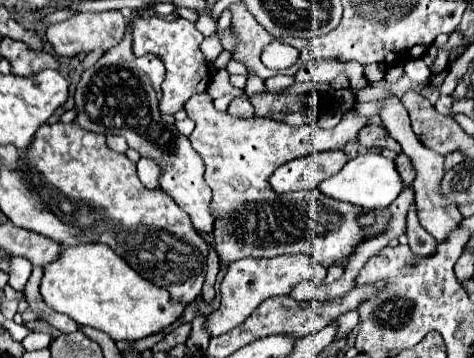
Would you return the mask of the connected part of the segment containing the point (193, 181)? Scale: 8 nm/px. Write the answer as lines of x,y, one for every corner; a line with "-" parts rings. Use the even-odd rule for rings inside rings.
131,27
127,29
125,39
115,49
109,49
91,69
83,71
81,81
75,89
75,123
81,125
81,129
89,129
93,133
123,135
127,139
127,145
135,149
141,157
149,155
161,169
159,187
165,189
165,193
169,193
173,201
191,217
191,223
197,231
211,235
211,189
203,181
205,165
191,147
189,139
185,135
179,135
175,125
165,125
161,121
157,93
149,77
143,71
139,71
135,63
129,31

